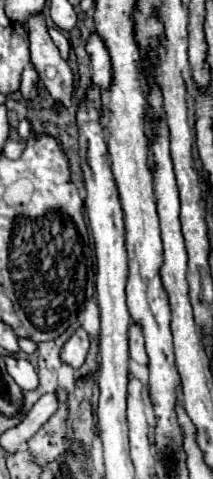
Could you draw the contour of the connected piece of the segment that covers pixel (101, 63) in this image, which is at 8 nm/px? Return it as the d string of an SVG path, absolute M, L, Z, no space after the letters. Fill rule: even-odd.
M92 34L88 44L86 44L86 50L92 58L92 82L96 86L102 88L102 92L110 86L110 80L112 80L112 72L110 72L110 56L108 56L108 50L104 46L104 42Z

